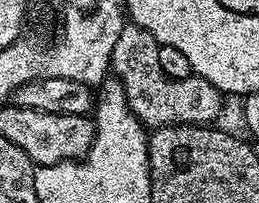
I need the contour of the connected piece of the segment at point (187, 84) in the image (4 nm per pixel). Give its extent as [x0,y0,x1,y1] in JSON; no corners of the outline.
[111,24,223,127]

